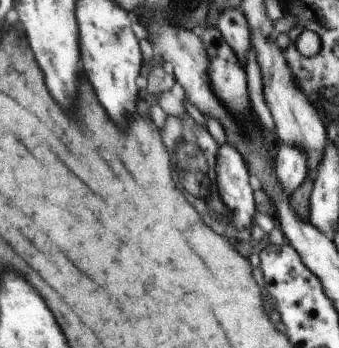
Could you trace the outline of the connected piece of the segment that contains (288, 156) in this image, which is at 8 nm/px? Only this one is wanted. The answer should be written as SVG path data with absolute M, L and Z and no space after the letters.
M278 142L278 154L273 164L278 182L287 195L291 195L309 174L303 151L284 142Z

